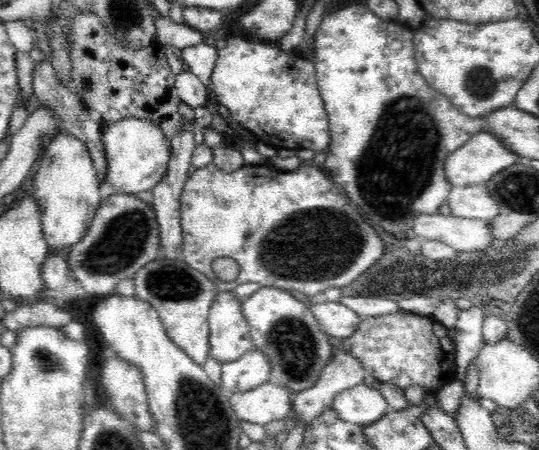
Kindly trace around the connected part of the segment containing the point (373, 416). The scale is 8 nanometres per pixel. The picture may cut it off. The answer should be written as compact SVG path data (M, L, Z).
M362 383L341 391L331 405L342 420L366 426L388 411L388 403L379 389Z

